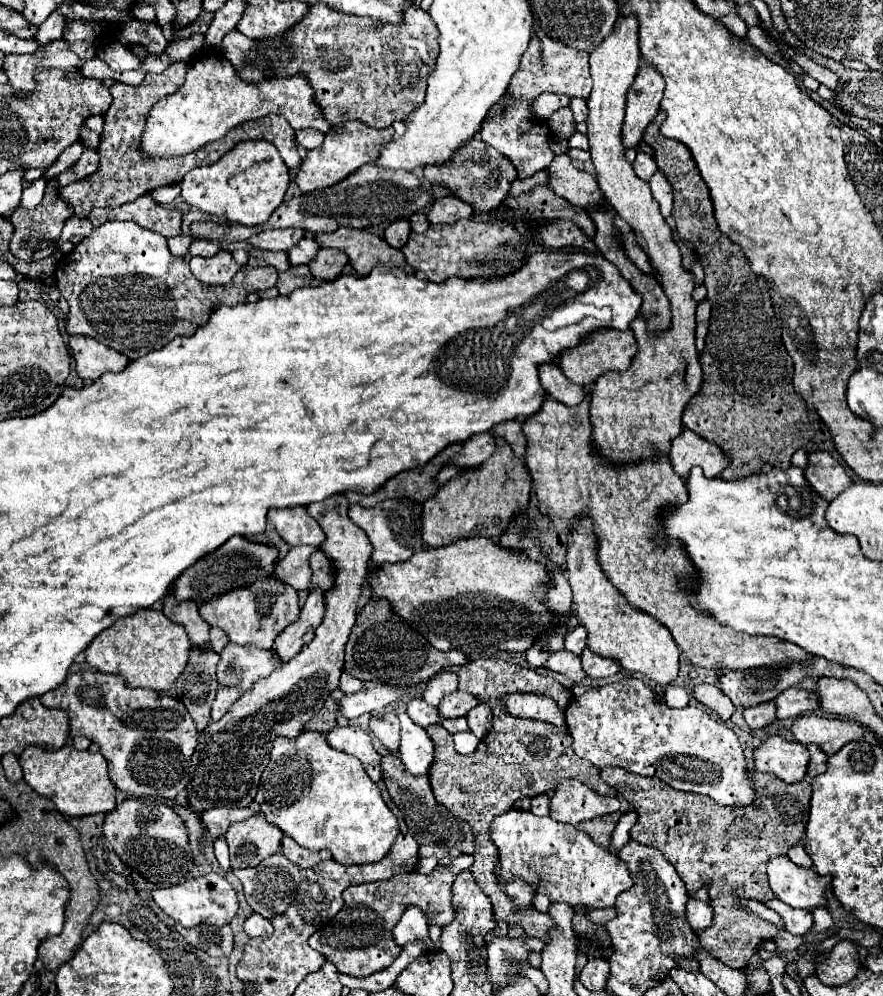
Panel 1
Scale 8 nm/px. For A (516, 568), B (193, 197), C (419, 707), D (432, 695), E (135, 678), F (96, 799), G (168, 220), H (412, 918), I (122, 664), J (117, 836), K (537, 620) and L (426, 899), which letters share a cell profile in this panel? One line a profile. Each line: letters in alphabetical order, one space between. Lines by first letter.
A K
B
C
D
E I
F
G
H
J
L

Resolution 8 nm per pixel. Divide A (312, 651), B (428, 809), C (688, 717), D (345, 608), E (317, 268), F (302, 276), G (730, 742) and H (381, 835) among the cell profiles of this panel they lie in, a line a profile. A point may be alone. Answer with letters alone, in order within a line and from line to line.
A D
B
C G
E
F
H

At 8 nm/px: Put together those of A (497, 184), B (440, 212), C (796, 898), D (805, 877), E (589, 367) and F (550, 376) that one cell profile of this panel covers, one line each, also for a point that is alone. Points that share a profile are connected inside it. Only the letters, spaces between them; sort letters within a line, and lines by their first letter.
A
B
C D
E
F

